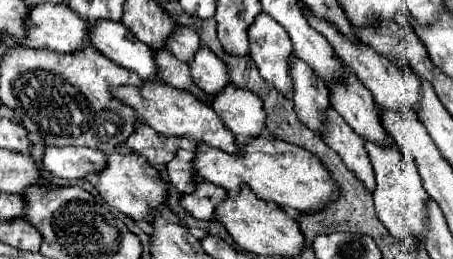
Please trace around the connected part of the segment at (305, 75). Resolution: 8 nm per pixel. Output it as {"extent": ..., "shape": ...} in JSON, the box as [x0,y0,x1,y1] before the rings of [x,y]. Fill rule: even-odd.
{"extent":[291,58,329,130],"shape":[[[299,58],[291,60],[291,80],[293,80],[293,102],[295,112],[301,122],[313,130],[323,128],[325,108],[329,108],[329,90],[319,82],[319,76],[311,72],[311,66]]]}

